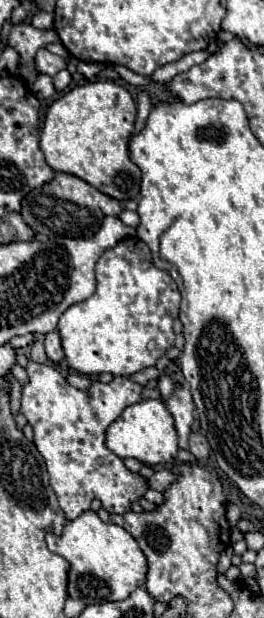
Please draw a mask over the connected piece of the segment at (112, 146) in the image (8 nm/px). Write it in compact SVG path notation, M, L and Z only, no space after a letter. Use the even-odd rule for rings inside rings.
M93 81L61 95L47 111L41 131L41 151L51 169L71 173L101 193L125 203L139 195L141 171L129 159L127 141L133 133L137 107L127 89L113 81Z

